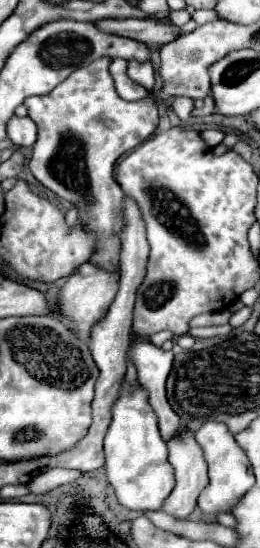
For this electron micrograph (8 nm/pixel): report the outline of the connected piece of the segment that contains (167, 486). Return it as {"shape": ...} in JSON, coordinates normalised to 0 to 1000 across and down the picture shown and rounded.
{"shape":[[[477,699],[469,721],[431,746],[431,772],[400,801],[400,823],[415,856],[408,870],[446,896],[462,922],[538,936],[615,932],[669,892],[669,856],[646,841],[646,819],[615,797],[600,757],[585,754],[546,706],[508,710]]]}

